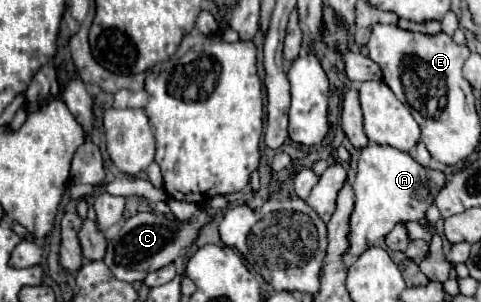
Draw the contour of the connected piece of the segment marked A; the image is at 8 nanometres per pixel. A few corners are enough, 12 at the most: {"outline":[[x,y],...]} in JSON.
{"outline":[[392,146],[362,148],[348,252],[424,224],[446,184]]}

